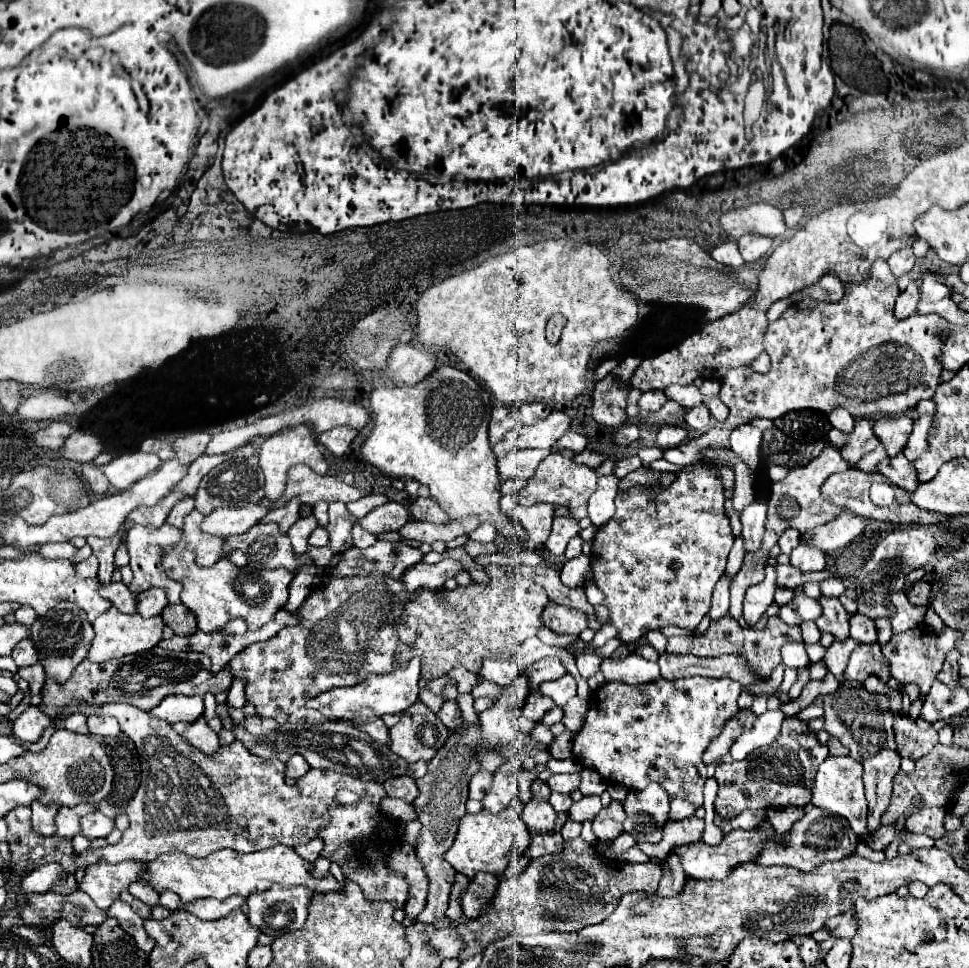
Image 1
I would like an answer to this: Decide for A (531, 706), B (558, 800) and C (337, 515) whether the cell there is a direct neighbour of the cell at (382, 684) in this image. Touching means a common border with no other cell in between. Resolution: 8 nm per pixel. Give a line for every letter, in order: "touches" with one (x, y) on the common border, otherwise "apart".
A: apart
B: apart
C: apart

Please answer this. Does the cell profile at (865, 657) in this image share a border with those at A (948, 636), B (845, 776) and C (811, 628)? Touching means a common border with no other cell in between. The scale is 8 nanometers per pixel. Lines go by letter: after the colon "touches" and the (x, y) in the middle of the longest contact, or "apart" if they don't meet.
A: touches (887, 660)
B: apart
C: apart

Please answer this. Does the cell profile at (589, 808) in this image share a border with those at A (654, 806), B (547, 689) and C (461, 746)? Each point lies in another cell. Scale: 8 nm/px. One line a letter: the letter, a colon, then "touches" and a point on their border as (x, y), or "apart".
A: apart
B: apart
C: apart

